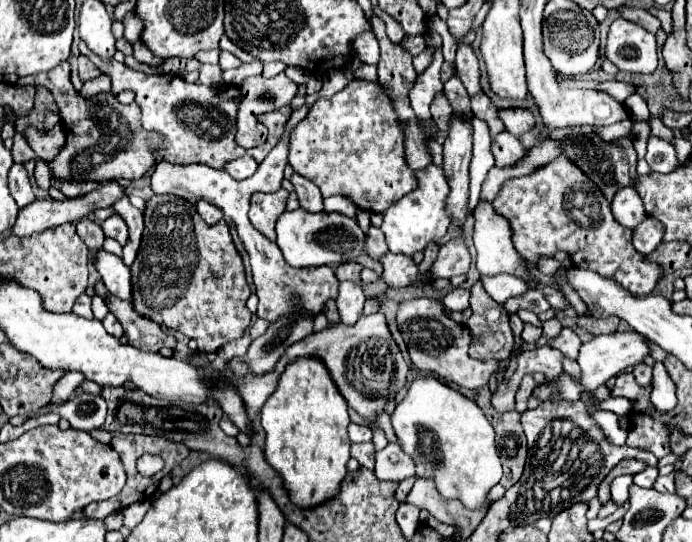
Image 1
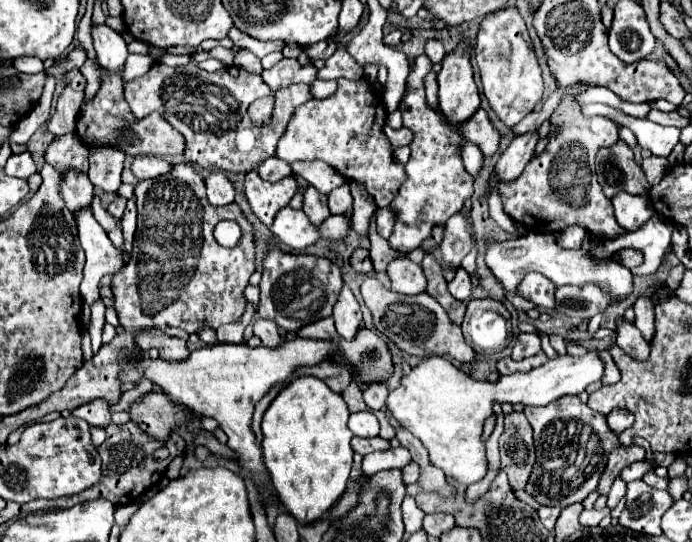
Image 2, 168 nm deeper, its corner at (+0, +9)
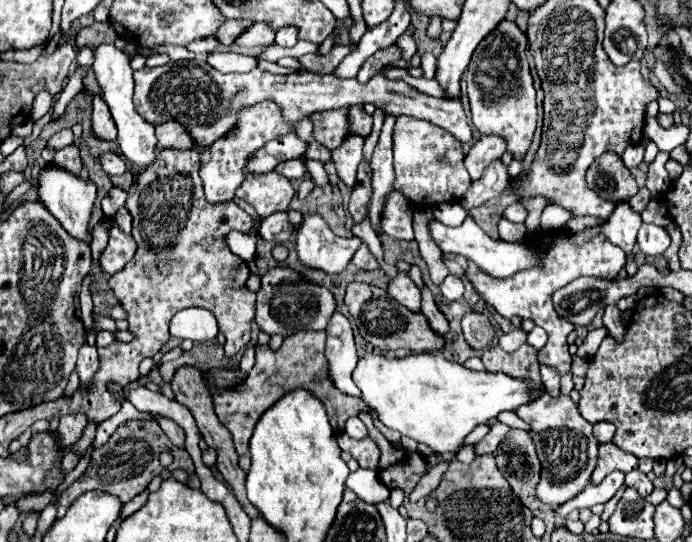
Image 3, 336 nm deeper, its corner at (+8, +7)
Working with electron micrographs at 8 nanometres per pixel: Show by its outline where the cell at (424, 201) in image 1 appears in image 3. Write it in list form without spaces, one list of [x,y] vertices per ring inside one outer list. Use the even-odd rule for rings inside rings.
[[[406,115],[396,117],[394,125],[394,189],[408,201],[422,205],[438,205],[452,199],[462,199],[472,179],[464,167],[462,143],[448,131]]]

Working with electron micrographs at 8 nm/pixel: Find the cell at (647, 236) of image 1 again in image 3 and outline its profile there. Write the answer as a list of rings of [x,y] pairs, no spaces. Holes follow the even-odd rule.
[[[642,223],[638,231],[638,247],[644,255],[662,255],[670,245],[670,235],[664,227]]]

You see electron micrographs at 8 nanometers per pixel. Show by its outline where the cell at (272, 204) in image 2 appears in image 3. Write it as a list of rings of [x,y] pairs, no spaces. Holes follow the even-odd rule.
[[[244,173],[244,183],[236,189],[236,197],[250,203],[256,213],[264,219],[276,211],[288,211],[290,199],[294,195],[292,183],[280,173]]]

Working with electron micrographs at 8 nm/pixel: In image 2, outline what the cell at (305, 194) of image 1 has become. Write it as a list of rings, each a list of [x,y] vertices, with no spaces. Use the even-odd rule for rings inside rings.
[[[308,187],[304,193],[304,207],[302,211],[308,215],[308,219],[312,221],[312,225],[320,227],[332,213],[328,209],[328,197],[322,195],[320,191],[316,191],[314,187]]]

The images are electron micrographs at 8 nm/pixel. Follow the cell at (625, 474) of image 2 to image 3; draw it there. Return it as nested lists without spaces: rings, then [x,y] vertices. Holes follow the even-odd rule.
[[[612,471],[600,485],[588,485],[576,499],[559,506],[554,512],[557,515],[566,517],[572,509],[582,509],[582,507],[592,507],[598,503],[606,503],[608,499],[614,497],[614,493],[624,485],[624,473]]]

